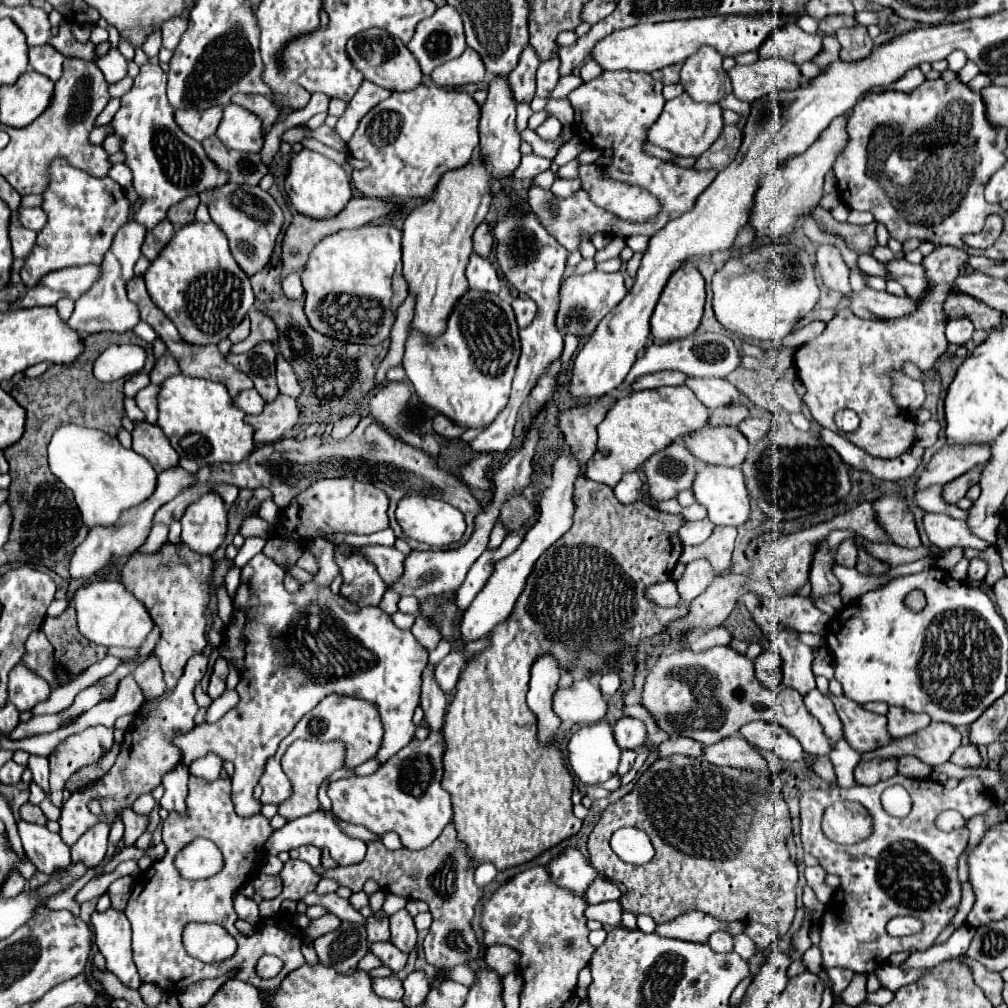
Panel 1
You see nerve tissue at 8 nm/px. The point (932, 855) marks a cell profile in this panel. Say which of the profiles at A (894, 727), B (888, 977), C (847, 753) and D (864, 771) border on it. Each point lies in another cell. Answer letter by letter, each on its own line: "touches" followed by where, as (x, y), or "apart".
A: apart
B: touches (879, 966)
C: touches (846, 787)
D: touches (875, 783)

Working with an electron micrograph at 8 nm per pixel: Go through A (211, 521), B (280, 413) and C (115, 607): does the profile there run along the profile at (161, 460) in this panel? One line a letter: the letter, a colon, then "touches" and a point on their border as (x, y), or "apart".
A: apart
B: apart
C: apart

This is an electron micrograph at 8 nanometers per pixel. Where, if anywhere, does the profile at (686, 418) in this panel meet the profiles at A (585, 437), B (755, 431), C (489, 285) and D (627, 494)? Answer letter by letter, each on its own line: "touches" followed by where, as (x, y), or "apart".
A: touches (596, 434)
B: apart
C: apart
D: touches (626, 473)

